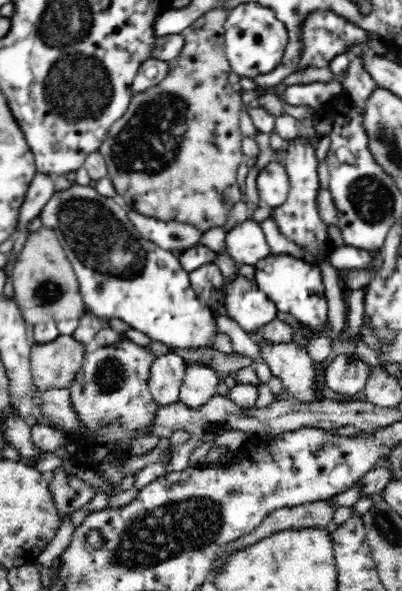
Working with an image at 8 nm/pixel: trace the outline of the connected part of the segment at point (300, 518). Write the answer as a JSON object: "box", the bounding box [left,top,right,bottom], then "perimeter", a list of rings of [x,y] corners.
{"box":[210,499,340,575],"perimeter":[[[326,499],[310,502],[295,507],[284,507],[271,512],[252,532],[230,540],[224,547],[220,547],[213,557],[210,573],[219,575],[227,560],[238,552],[254,546],[260,539],[266,538],[274,532],[288,528],[326,528],[333,521],[334,512],[340,506],[336,500]]]}

